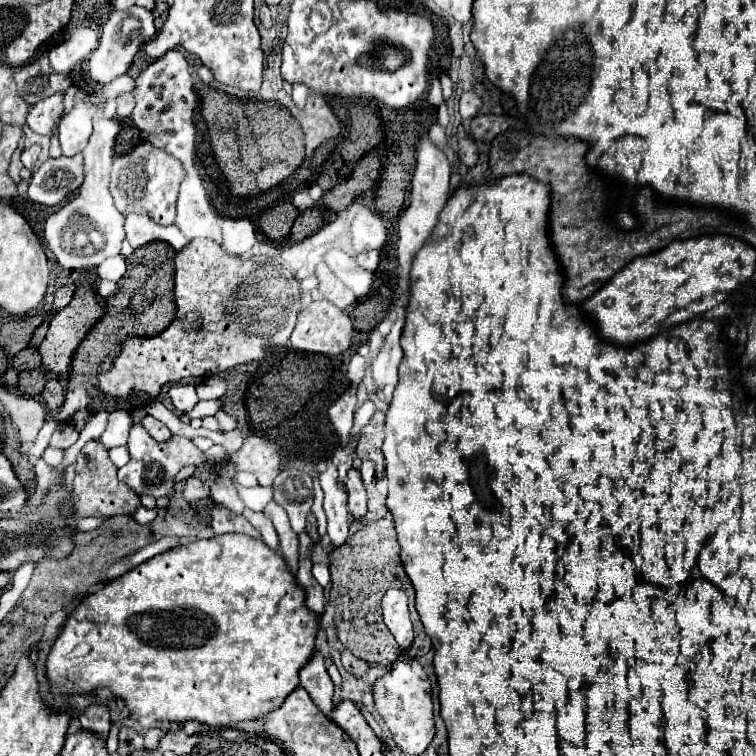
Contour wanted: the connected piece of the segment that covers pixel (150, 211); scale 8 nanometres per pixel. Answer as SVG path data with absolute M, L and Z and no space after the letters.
M142 143L134 147L130 153L116 157L112 165L110 177L110 193L114 197L114 205L122 215L128 213L146 213L158 225L172 225L176 219L176 199L180 191L180 183L184 181L182 163L168 155L164 149L158 149L150 143Z

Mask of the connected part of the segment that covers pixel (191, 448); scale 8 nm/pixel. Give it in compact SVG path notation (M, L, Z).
M136 423L130 431L130 439L128 439L128 449L130 449L130 461L118 469L118 479L122 483L126 483L128 487L132 487L138 495L146 493L152 495L156 499L160 497L174 497L176 489L174 489L174 477L176 473L186 467L186 465L200 465L206 461L204 453L192 443L192 439L186 437L178 437L172 435L168 441L158 443L152 439L152 435L142 427L142 423Z

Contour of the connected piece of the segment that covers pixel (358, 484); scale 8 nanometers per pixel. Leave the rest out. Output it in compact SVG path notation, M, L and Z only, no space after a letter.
M354 467L348 471L346 489L348 489L348 511L352 517L360 519L366 513L366 489L360 471L356 471Z

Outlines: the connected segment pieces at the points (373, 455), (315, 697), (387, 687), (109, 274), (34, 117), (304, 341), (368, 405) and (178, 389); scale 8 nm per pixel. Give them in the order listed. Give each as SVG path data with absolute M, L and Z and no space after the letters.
M376 411L370 429L362 431L360 437L360 459L372 459L376 463L376 471L384 469L384 455L382 455L382 443L384 443L384 413Z
M314 653L306 667L300 671L300 685L310 693L310 699L318 705L318 709L332 721L332 709L334 709L334 685L330 681L330 675L326 673L324 659L320 653Z
M404 655L400 661L392 665L388 675L374 683L374 701L376 709L386 721L394 741L404 753L420 755L426 751L430 741L434 739L434 709L432 709L432 689L426 671L418 661L412 661Z
M122 255L110 257L110 259L106 259L104 263L98 265L98 275L100 275L102 279L120 281L124 273L126 273L126 263L124 263L124 257L122 257Z
M52 95L30 107L26 125L38 135L50 135L54 123L62 117L62 95Z
M326 299L312 301L298 313L292 347L308 353L338 355L350 347L352 321Z
M366 401L366 403L356 411L356 415L354 415L354 429L352 429L352 433L354 433L354 441L358 441L358 437L360 437L360 429L370 421L372 413L374 413L374 403L372 403L372 401Z
M176 385L172 387L170 391L170 397L172 397L172 403L178 411L182 413L188 413L194 409L194 405L198 403L198 395L196 395L196 389L194 385Z

